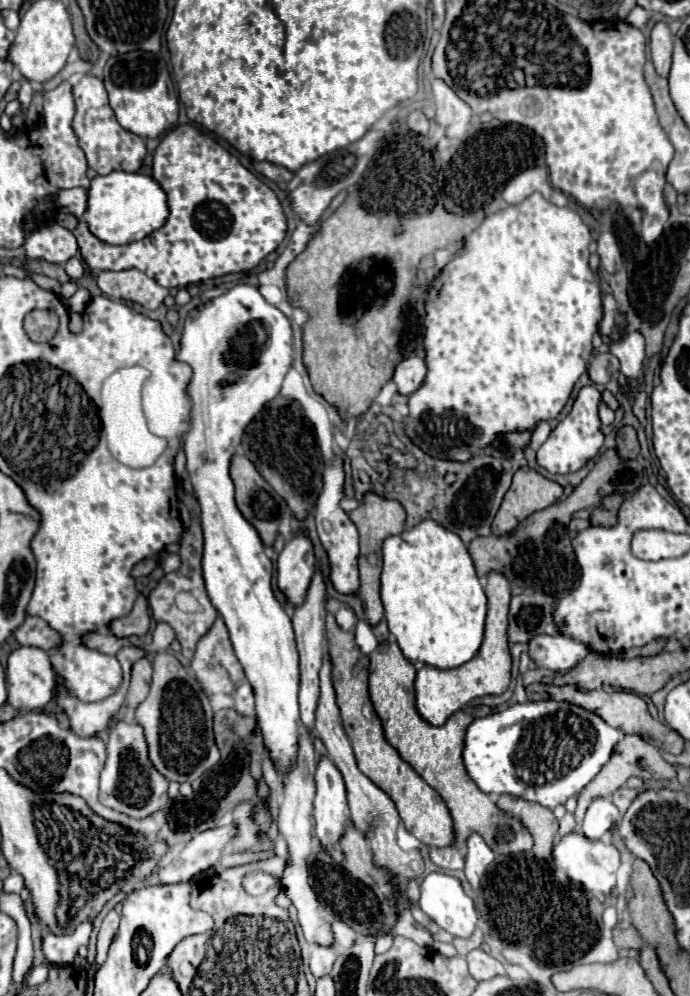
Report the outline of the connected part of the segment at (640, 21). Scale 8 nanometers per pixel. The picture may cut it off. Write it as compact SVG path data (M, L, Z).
M634 7L626 21L628 21L630 25L634 25L634 27L642 29L642 27L646 27L646 23L650 21L650 13L648 13L646 9L642 9L642 7Z

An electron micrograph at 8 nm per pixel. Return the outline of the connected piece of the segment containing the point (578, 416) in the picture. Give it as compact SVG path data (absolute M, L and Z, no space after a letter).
M582 387L574 405L572 405L572 419L562 419L556 429L552 429L550 437L542 443L538 449L538 465L544 467L550 473L574 473L580 467L584 467L600 449L604 443L604 435L600 431L600 417L598 417L598 405L600 405L600 391L596 387Z

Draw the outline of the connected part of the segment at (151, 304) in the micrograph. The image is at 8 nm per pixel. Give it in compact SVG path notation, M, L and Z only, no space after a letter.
M138 269L100 271L96 281L102 293L106 293L108 297L134 301L146 309L158 309L164 303L164 297L170 293Z

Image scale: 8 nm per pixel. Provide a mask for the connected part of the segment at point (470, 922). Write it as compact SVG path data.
M430 873L424 877L422 881L422 895L420 895L420 909L444 931L448 931L454 937L462 937L468 939L472 937L472 933L476 931L476 923L478 923L478 913L474 907L474 899L466 895L462 881L446 875L446 873Z

